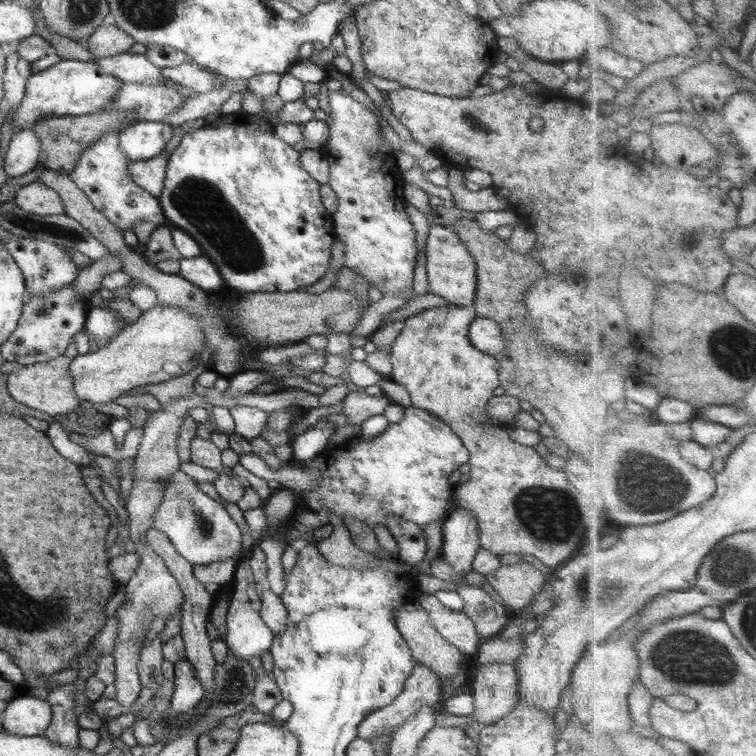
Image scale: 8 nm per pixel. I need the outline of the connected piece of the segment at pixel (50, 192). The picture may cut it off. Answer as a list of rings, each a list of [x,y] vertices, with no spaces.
[[[38,180],[21,186],[14,195],[14,202],[16,207],[32,215],[58,215],[65,212],[58,192]]]

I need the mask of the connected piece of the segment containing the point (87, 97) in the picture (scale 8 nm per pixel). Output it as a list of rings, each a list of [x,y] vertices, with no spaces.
[[[62,59],[43,72],[28,77],[25,95],[14,112],[5,117],[3,126],[9,124],[12,133],[31,129],[35,123],[60,116],[82,116],[104,110],[104,107],[118,95],[123,81],[103,72],[95,62]]]

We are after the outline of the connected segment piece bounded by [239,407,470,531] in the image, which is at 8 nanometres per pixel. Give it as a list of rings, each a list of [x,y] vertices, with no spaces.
[[[406,407],[404,418],[397,423],[389,423],[388,428],[370,440],[354,439],[350,443],[334,443],[329,450],[324,450],[318,457],[310,461],[288,461],[279,470],[272,470],[266,461],[258,455],[242,455],[239,464],[251,474],[265,481],[275,480],[280,488],[290,490],[296,499],[306,499],[306,504],[315,513],[331,512],[335,522],[358,519],[366,523],[371,530],[379,525],[385,525],[390,515],[402,517],[407,521],[424,528],[432,522],[444,521],[450,514],[447,512],[448,502],[454,485],[449,481],[451,473],[469,462],[470,452],[450,425],[430,414],[428,411],[416,407]]]

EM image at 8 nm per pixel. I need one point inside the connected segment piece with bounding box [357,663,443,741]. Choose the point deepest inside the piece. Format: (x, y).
(422, 688)

